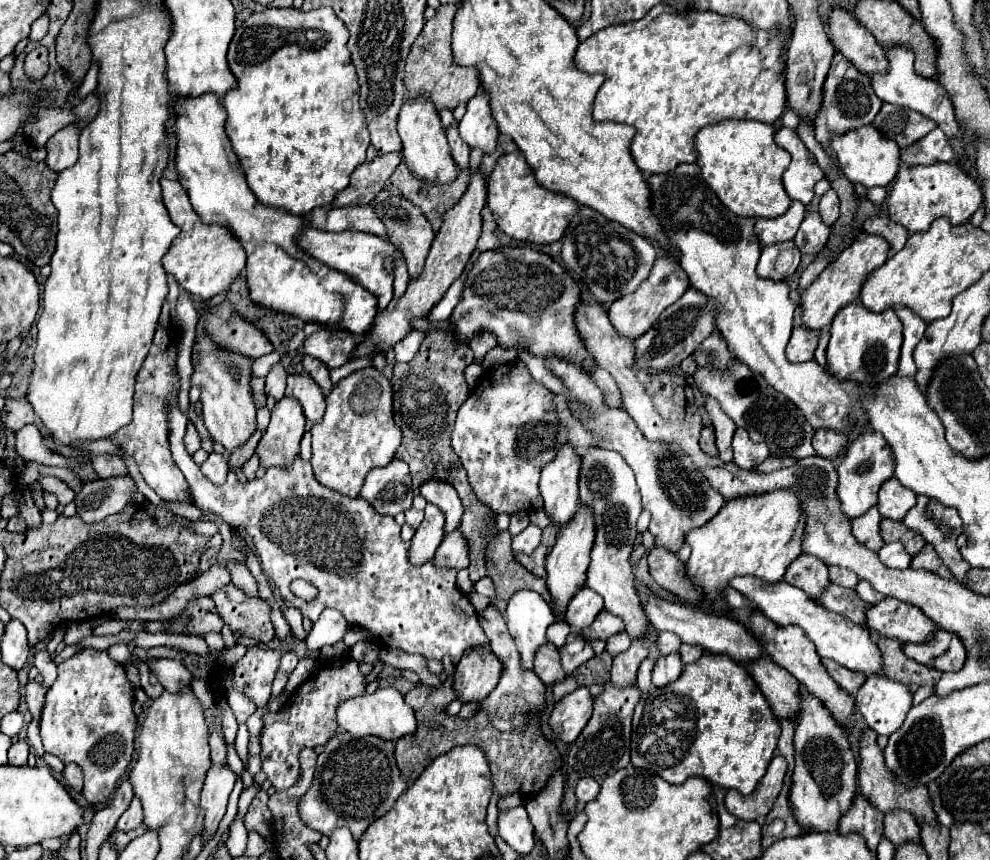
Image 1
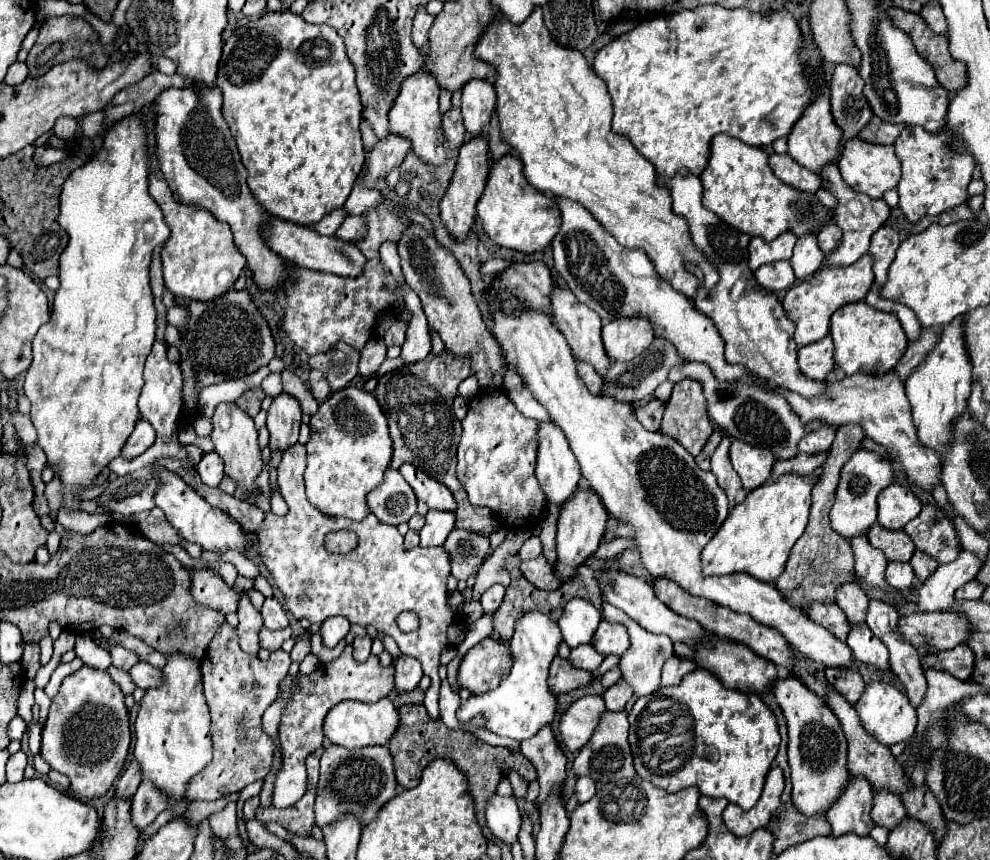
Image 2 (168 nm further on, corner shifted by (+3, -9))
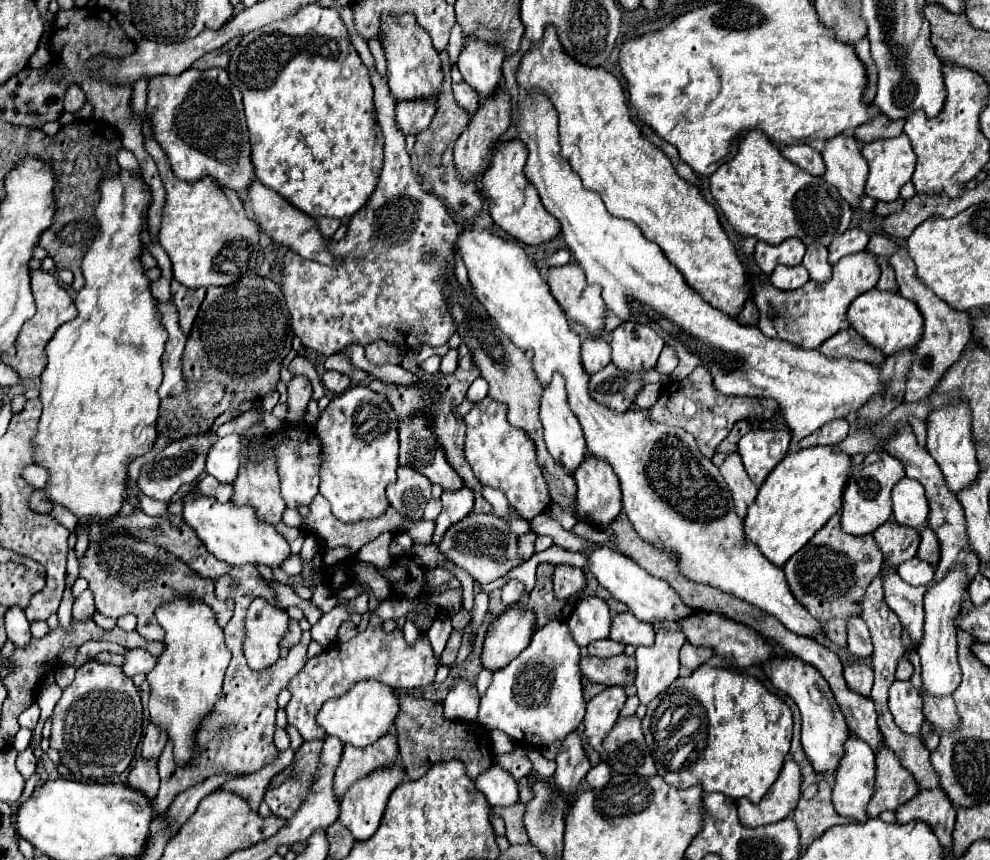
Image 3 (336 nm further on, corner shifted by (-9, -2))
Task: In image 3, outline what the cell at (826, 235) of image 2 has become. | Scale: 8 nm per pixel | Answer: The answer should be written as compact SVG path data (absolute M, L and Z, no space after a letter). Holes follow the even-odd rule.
M850 228L846 230L846 234L840 234L838 238L834 238L834 242L830 244L830 256L828 256L828 262L830 264L836 264L840 258L848 256L848 254L858 254L858 252L864 252L866 246L868 246L868 240L870 236L864 232L864 230L858 230L858 228Z

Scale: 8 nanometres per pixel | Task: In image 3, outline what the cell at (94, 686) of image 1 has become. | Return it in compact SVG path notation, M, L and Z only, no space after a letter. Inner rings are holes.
M88 660L80 666L52 714L50 748L60 752L60 762L86 780L108 780L128 768L140 736L142 704L132 678L126 678L120 666L98 660Z

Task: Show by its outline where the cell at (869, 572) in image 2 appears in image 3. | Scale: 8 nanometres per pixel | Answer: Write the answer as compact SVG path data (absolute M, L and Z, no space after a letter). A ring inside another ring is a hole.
M884 566L884 594L888 606L900 618L900 624L908 632L908 638L914 646L920 644L924 634L924 594L928 586L910 586L898 578L896 570Z

